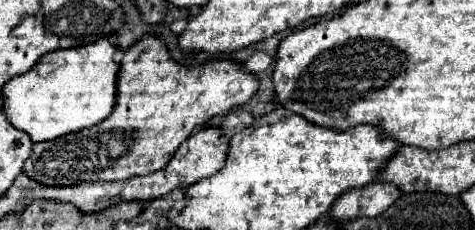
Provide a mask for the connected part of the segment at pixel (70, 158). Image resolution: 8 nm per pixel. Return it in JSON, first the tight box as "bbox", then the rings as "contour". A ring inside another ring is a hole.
{"bbox":[23,34,259,186],"contour":[[[145,34],[139,42],[125,50],[121,58],[121,70],[117,80],[117,104],[111,116],[93,128],[85,128],[73,134],[59,136],[55,140],[39,142],[33,146],[29,162],[25,162],[23,172],[47,186],[71,186],[95,180],[127,180],[133,176],[145,176],[161,170],[181,146],[183,140],[191,136],[197,126],[203,126],[211,116],[227,114],[231,108],[245,104],[259,90],[259,78],[243,70],[241,62],[235,60],[207,60],[197,66],[183,66],[169,58],[167,44],[153,34]]]}

